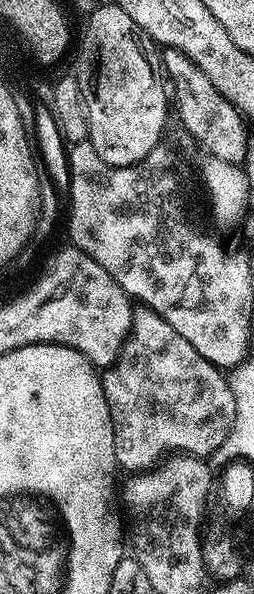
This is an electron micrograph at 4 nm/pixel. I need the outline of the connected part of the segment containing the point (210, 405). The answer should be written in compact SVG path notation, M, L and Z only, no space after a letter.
M145 307L134 309L134 323L126 347L113 367L105 370L102 386L112 415L118 467L123 474L130 473L126 475L142 475L171 455L210 459L221 450L236 419L236 399L227 374L208 363L176 327Z

